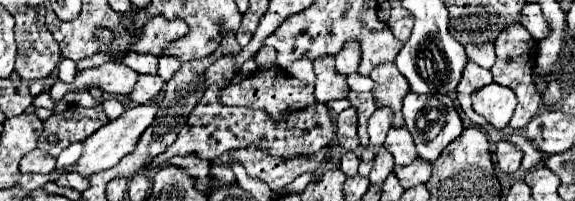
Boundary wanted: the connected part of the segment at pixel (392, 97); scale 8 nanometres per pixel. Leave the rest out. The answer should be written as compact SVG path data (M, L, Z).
M380 64L372 70L370 78L374 80L374 102L376 108L390 108L394 112L394 124L390 126L404 126L402 120L402 98L406 96L408 80L398 72L396 64Z

